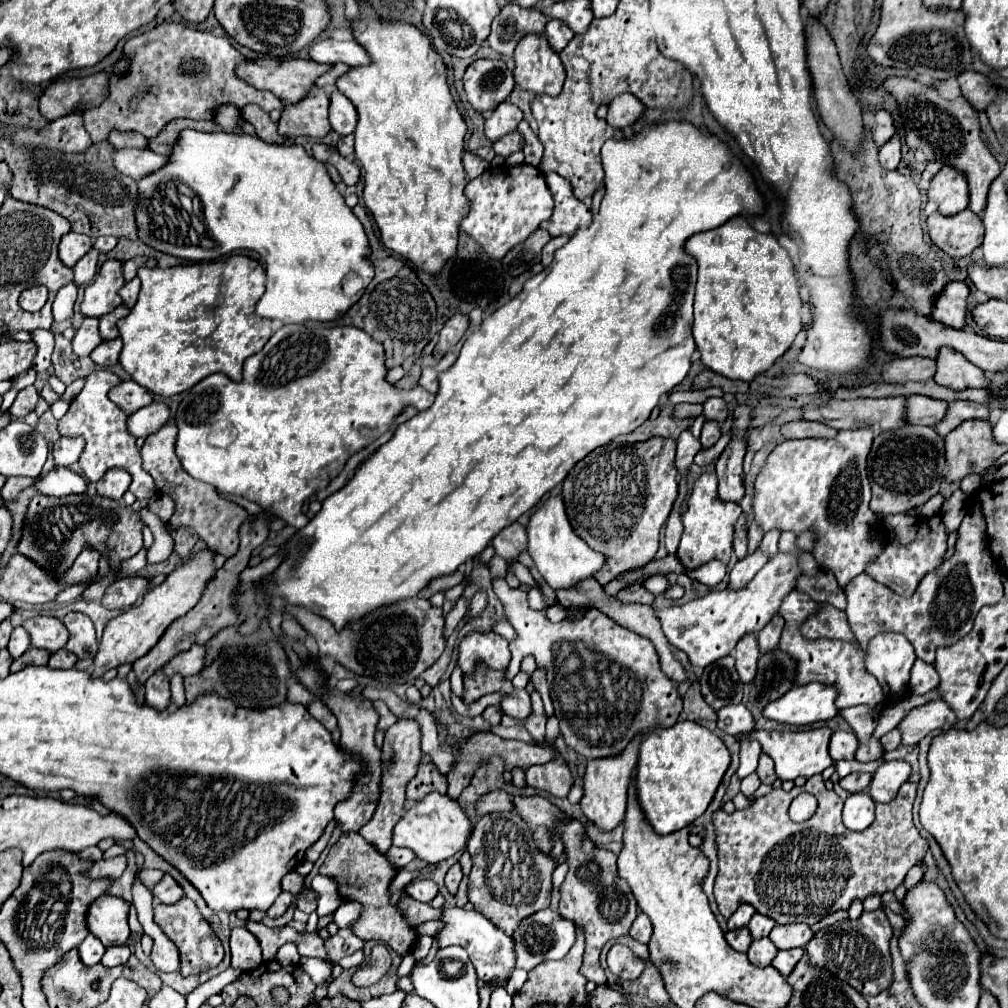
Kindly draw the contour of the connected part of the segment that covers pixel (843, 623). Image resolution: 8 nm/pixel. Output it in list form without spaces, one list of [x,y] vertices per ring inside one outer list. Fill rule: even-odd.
[[[820,603],[818,611],[812,613],[802,625],[800,625],[800,633],[806,639],[844,639],[844,641],[854,641],[854,633],[848,625],[846,615],[842,615],[840,609]]]

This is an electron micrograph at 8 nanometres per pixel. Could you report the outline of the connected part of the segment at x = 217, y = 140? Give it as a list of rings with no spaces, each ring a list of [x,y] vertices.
[[[188,129],[180,143],[176,143],[168,167],[140,179],[138,187],[136,223],[140,241],[146,245],[190,261],[214,261],[226,255],[228,249],[254,249],[262,255],[268,283],[266,293],[258,301],[256,313],[260,317],[280,319],[282,323],[340,319],[364,293],[360,289],[352,297],[344,295],[342,279],[348,273],[356,273],[366,287],[374,277],[372,261],[368,261],[370,243],[362,223],[338,193],[326,167],[310,157],[302,145],[282,147],[246,133],[202,133]]]

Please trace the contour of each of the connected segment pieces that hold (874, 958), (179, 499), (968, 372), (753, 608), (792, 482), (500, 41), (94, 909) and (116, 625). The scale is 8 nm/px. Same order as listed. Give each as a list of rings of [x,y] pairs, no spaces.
[[[884,909],[864,911],[858,919],[844,919],[834,929],[824,929],[814,935],[808,943],[808,959],[812,967],[828,969],[844,983],[860,991],[864,997],[876,995],[888,987],[892,981],[892,965],[890,965],[890,937],[892,927],[884,915]]]
[[[166,423],[158,433],[150,435],[142,447],[142,467],[152,475],[158,493],[166,493],[174,503],[174,515],[170,517],[172,529],[190,527],[198,533],[198,537],[216,553],[222,553],[224,557],[232,557],[238,551],[238,531],[240,525],[248,519],[248,511],[234,501],[228,501],[222,497],[212,485],[200,483],[192,479],[180,465],[176,457],[176,439],[178,439],[178,427],[172,423]]]
[[[942,347],[936,361],[938,361],[938,371],[934,381],[944,387],[950,387],[954,391],[964,391],[980,387],[984,389],[990,385],[984,371],[974,363],[970,363],[968,359],[964,359],[964,355],[960,355],[958,351]]]
[[[778,553],[756,573],[756,577],[746,585],[746,589],[712,591],[706,597],[694,599],[682,607],[666,607],[656,613],[668,641],[680,651],[684,651],[694,667],[702,669],[716,659],[730,655],[730,651],[744,635],[758,633],[776,615],[782,599],[794,589],[798,575],[800,569],[796,557]]]
[[[866,427],[866,429],[854,429],[854,431],[840,431],[834,439],[786,439],[786,441],[778,443],[778,445],[774,447],[774,451],[768,455],[766,464],[755,481],[755,496],[752,508],[756,525],[762,527],[764,533],[768,533],[768,531],[772,531],[772,529],[778,529],[778,531],[792,531],[792,533],[800,535],[800,533],[812,529],[812,533],[816,535],[816,543],[814,543],[814,547],[812,547],[812,555],[814,555],[814,559],[818,561],[818,565],[820,565],[822,569],[830,569],[830,571],[834,573],[834,577],[836,577],[836,581],[838,581],[840,585],[846,585],[846,583],[848,583],[850,579],[854,579],[856,575],[864,573],[866,567],[868,567],[870,563],[874,563],[874,561],[878,559],[878,555],[882,553],[882,549],[884,549],[884,541],[882,541],[880,535],[878,535],[880,519],[876,517],[874,511],[870,511],[869,507],[872,490],[866,470],[866,460],[868,451],[870,451],[870,447],[872,447],[872,439],[874,439],[874,435],[872,435],[872,429],[868,429],[868,427]]]
[[[504,5],[500,15],[492,23],[492,33],[488,37],[490,47],[504,55],[512,57],[518,41],[528,35],[542,35],[548,17],[538,9],[522,9],[516,5]]]
[[[114,895],[98,897],[88,909],[90,933],[96,935],[106,947],[126,945],[130,937],[128,911],[130,911],[130,903],[120,897]]]
[[[202,551],[194,559],[184,561],[180,567],[176,567],[176,571],[172,571],[162,585],[150,589],[138,607],[132,607],[130,611],[112,619],[104,627],[104,635],[100,639],[100,649],[98,649],[98,653],[94,657],[94,665],[90,669],[92,679],[102,677],[112,667],[134,663],[136,659],[146,655],[158,643],[160,635],[168,629],[168,625],[174,619],[186,615],[200,601],[200,595],[202,595],[208,579],[212,579],[214,571],[216,571],[216,567],[212,563],[212,551]]]

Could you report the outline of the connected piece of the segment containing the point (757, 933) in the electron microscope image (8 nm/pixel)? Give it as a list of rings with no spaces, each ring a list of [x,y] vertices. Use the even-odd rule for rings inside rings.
[[[756,913],[756,915],[750,919],[748,929],[750,929],[750,933],[752,933],[752,937],[754,937],[754,939],[760,939],[760,937],[766,937],[766,935],[772,931],[772,927],[774,927],[774,925],[776,925],[776,921],[768,919],[766,915]]]

